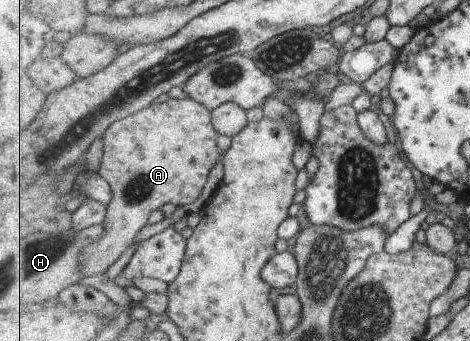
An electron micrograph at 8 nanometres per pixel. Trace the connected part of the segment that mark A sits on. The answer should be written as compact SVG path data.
M193 97L170 98L167 102L154 103L144 111L119 120L109 128L104 136L104 160L100 173L112 186L113 200L109 205L103 237L88 248L83 248L79 266L83 278L106 274L112 264L116 264L126 254L138 232L150 222L150 214L154 210L161 209L168 202L176 206L190 206L200 198L204 186L208 184L212 168L224 157L218 144L220 135L213 123L213 111Z

